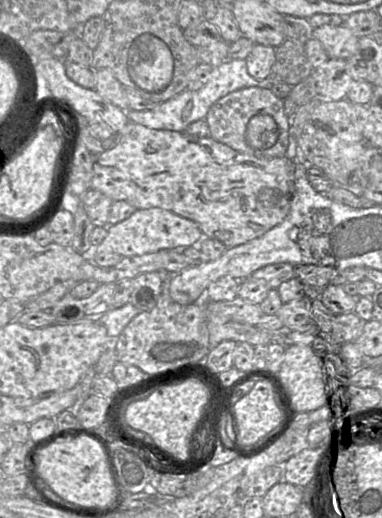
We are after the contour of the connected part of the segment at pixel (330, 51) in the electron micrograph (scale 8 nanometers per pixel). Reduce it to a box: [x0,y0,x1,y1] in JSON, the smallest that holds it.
[312,26,359,59]

